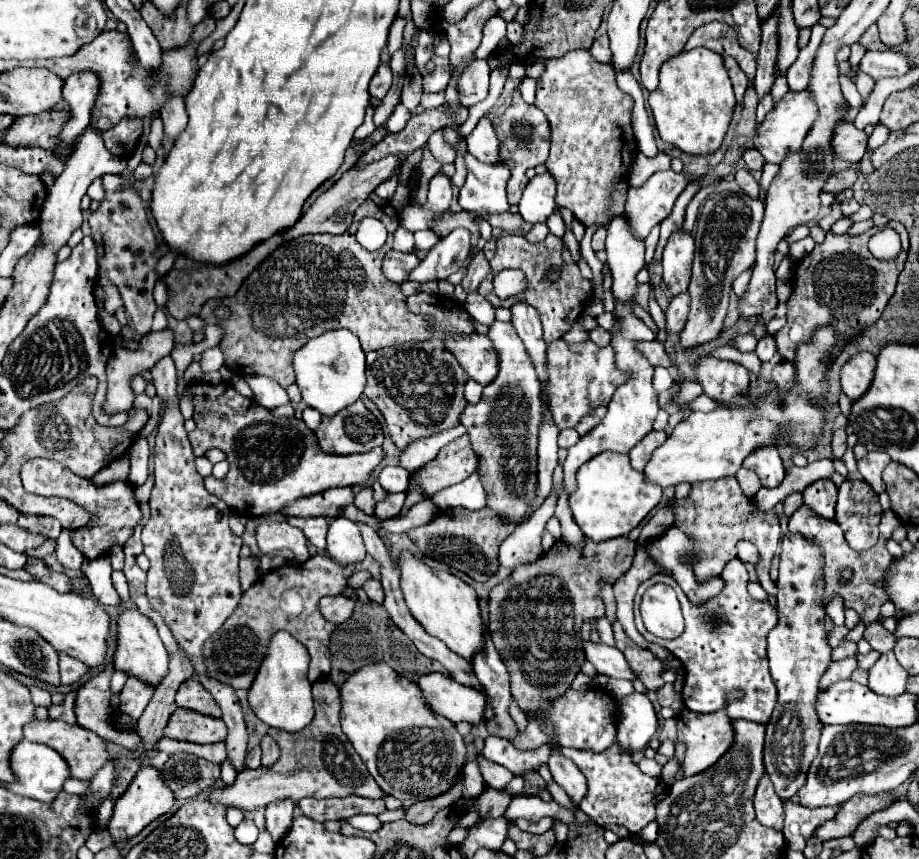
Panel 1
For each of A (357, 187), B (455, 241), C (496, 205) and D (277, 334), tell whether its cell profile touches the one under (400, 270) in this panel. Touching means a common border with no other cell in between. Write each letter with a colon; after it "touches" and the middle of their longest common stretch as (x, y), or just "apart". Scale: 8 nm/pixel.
A: apart
B: touches (411, 270)
C: apart
D: touches (384, 273)

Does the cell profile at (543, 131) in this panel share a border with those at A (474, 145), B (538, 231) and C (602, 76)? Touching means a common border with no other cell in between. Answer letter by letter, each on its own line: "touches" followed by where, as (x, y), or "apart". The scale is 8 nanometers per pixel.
A: touches (498, 140)
B: apart
C: touches (549, 127)

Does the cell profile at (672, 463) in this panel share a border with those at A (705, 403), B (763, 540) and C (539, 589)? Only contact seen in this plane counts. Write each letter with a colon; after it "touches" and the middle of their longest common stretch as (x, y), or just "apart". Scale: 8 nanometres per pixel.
A: touches (710, 411)
B: touches (712, 479)
C: apart

